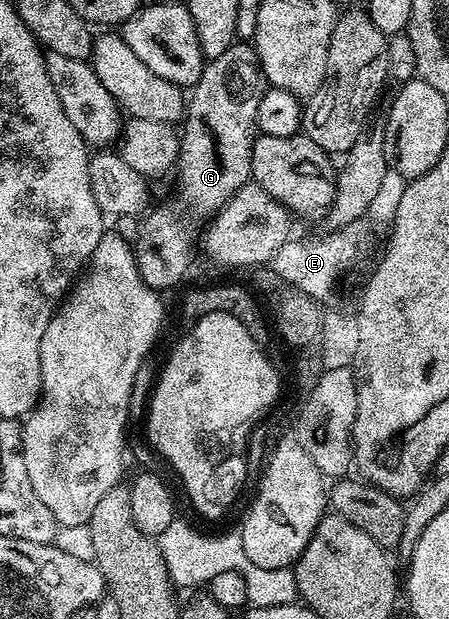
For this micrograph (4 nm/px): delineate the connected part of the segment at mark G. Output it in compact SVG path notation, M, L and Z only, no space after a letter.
M251 43L233 44L229 47L229 51L225 51L225 55L217 55L217 59L207 61L199 81L190 87L189 96L185 101L185 116L181 122L179 138L179 160L177 162L178 173L180 172L179 202L167 201L164 205L157 206L155 210L152 208L142 218L139 234L133 242L135 266L141 279L151 289L156 291L171 289L190 271L191 256L194 255L195 249L197 253L197 242L201 237L200 226L191 224L194 221L204 220L203 222L206 222L214 217L242 185L252 180L253 143L259 123L257 107L261 107L264 92L263 68L259 66L259 57L255 53L254 44Z

